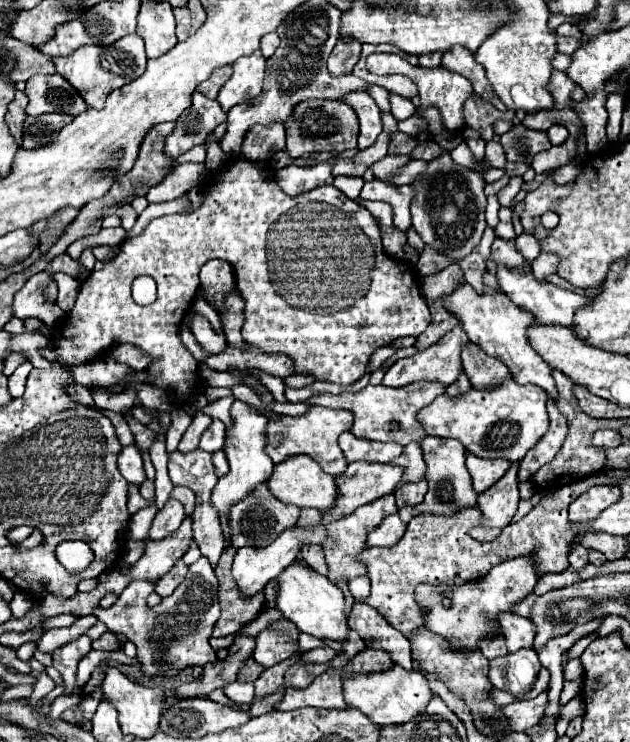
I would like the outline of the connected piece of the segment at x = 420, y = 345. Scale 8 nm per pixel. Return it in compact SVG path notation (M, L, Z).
M441 298L433 306L429 306L429 310L431 310L431 324L427 326L427 330L423 334L417 336L417 340L415 340L417 350L427 350L429 346L437 344L447 332L451 332L459 324L459 320L443 308Z

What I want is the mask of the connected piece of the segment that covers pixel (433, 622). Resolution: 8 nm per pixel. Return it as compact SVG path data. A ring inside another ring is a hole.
M523 556L499 564L491 570L491 574L487 574L487 578L467 582L463 586L417 586L415 602L423 608L425 626L439 626L439 636L447 638L455 648L475 650L483 638L491 638L493 630L497 630L497 614L509 610L515 602L531 594L537 578L533 560ZM443 598L451 600L449 608L445 608Z

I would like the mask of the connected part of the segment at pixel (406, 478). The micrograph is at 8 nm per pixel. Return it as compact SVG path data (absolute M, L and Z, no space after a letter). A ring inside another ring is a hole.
M417 442L407 444L405 450L403 450L403 454L397 456L397 458L393 458L391 464L403 468L403 478L401 478L401 482L395 486L395 490L401 488L401 486L405 486L405 484L409 484L409 482L419 482L419 480L423 480L423 476L425 476L423 454L421 454Z

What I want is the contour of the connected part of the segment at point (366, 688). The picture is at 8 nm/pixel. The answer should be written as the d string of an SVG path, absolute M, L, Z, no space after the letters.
M393 666L391 670L385 672L353 674L343 678L343 696L349 708L361 710L377 726L389 726L389 724L403 724L419 716L419 712L423 712L427 702L433 698L433 692L427 686L427 678L421 672Z

